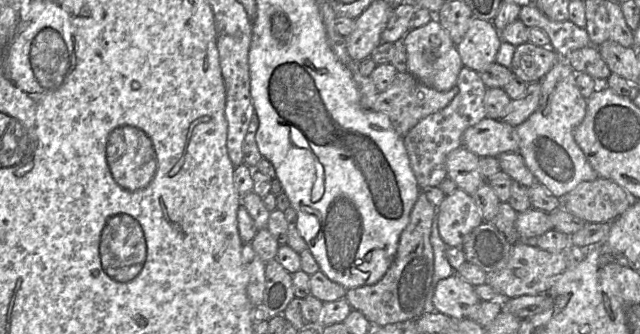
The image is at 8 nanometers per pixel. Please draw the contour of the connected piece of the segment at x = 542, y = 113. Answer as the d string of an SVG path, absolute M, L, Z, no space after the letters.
M559 57L553 68L540 80L541 99L537 110L515 128L519 153L523 156L527 167L536 181L559 199L581 182L592 181L598 177L573 135L575 128L583 121L587 108L587 99L582 96L577 86L576 74L566 58Z

